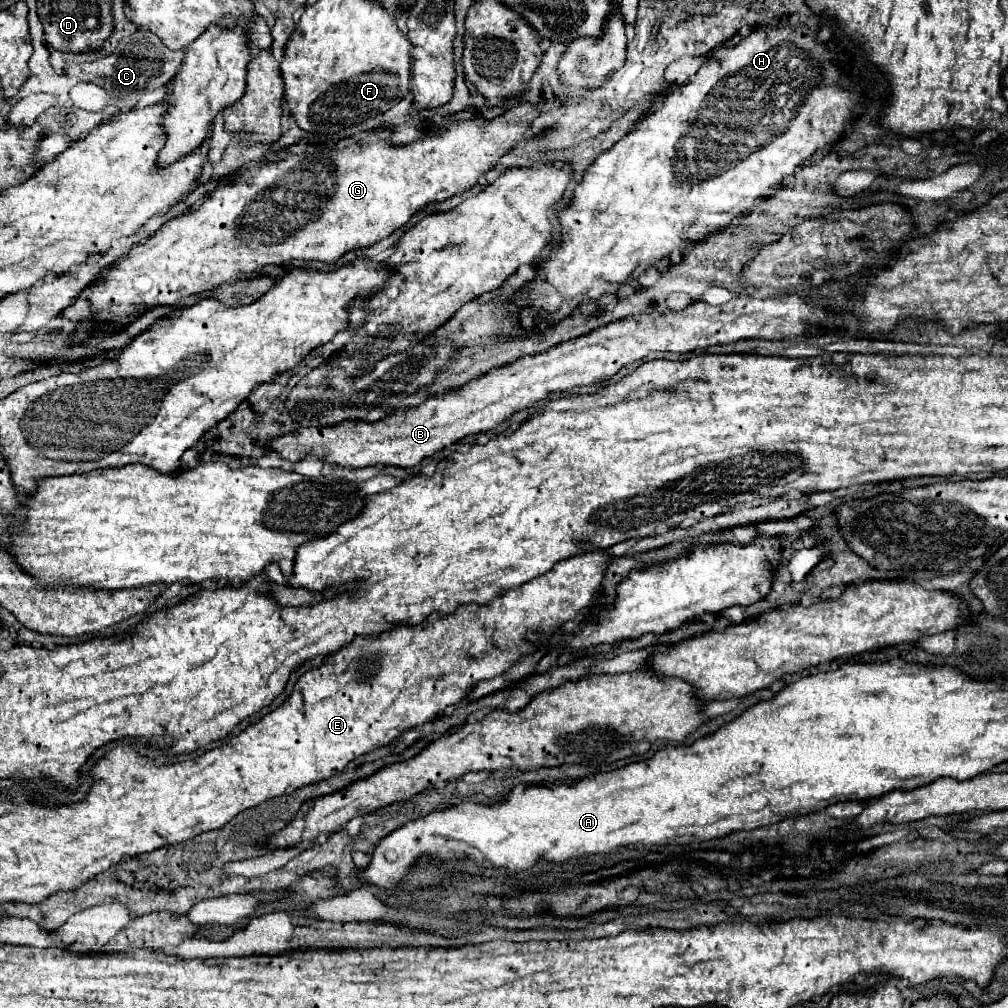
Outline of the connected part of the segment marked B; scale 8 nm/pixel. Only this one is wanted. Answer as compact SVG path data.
M796 294L774 298L774 300L772 298L758 300L758 298L750 298L750 296L736 296L722 306L710 306L706 302L694 302L680 312L666 312L666 314L660 314L656 318L654 318L654 314L636 314L636 318L630 316L632 320L610 322L610 324L606 324L606 326L602 326L602 328L598 328L598 330L594 330L582 338L562 342L562 344L550 348L548 352L542 352L536 356L522 356L520 360L516 360L508 366L496 368L496 370L488 372L486 376L464 384L456 392L444 392L440 396L432 396L416 408L392 412L386 418L372 422L372 424L348 420L348 422L340 422L334 428L306 428L302 434L296 432L296 434L286 434L286 436L274 438L268 444L268 450L276 450L282 458L286 458L290 462L298 462L304 456L314 454L320 460L328 460L328 462L334 462L340 466L350 466L350 468L364 468L364 466L412 468L412 466L420 464L424 458L440 452L442 448L458 442L464 436L492 430L496 424L510 418L516 410L524 410L524 408L534 406L538 400L546 398L550 392L572 390L572 388L580 388L580 386L594 386L602 380L608 380L626 364L646 358L648 352L652 352L652 350L668 350L668 352L686 354L686 352L692 352L696 348L706 348L706 346L714 346L714 344L732 344L732 342L738 342L742 338L778 340L778 338L794 338L794 336L818 336L818 330L812 322L824 320L828 316L830 316L830 312L826 312L820 306L812 306L812 302L802 302L802 298Z

